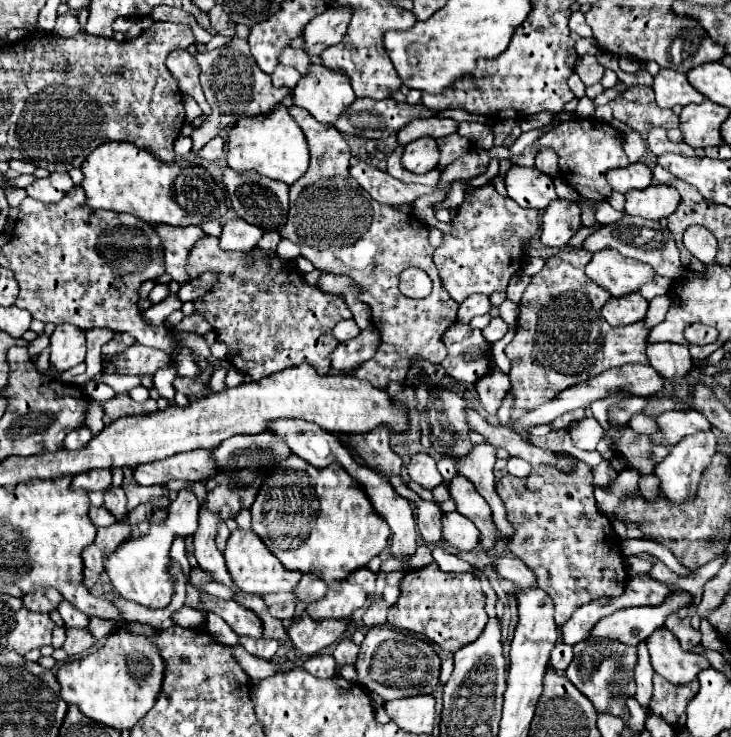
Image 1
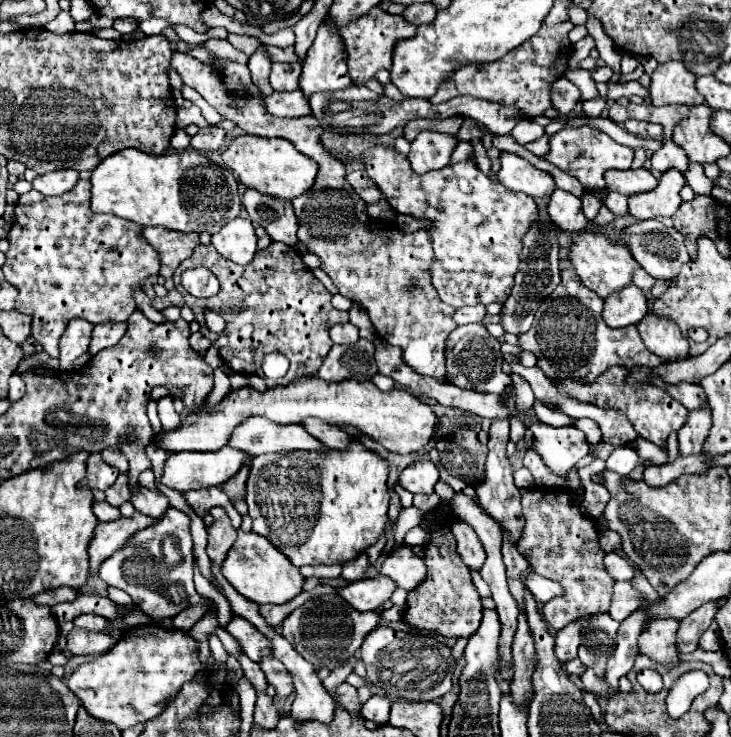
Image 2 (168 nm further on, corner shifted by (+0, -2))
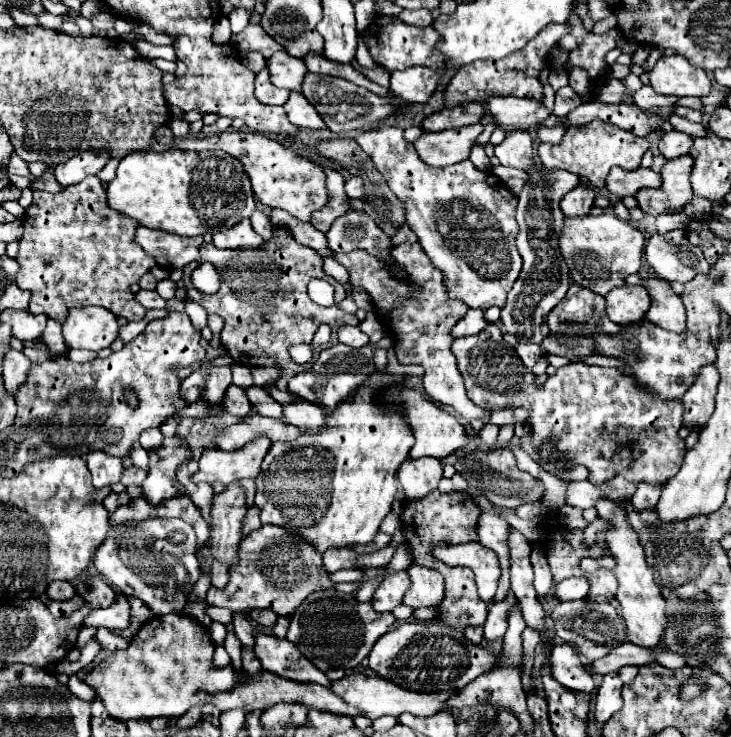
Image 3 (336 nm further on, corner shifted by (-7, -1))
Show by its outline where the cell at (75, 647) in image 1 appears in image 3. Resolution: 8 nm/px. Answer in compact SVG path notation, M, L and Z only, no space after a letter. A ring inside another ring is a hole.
M98 628L98 632L96 632L96 640L102 644L102 650L108 650L108 652L116 652L116 650L124 650L124 648L128 648L128 642L126 642L124 638L120 638L120 636L108 632L106 628L104 628L104 630Z

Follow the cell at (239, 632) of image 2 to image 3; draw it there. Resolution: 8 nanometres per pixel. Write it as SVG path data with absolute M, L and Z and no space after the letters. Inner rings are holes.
M260 634L256 636L254 652L264 670L282 678L292 678L296 682L320 682L324 686L330 682L326 674L318 670L308 658L304 658L300 650L296 650L296 646L292 646L288 640Z

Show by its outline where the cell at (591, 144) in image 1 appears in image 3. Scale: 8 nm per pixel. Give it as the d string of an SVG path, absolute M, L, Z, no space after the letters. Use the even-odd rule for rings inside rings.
M592 120L590 124L584 124L584 126L568 126L562 142L556 146L540 144L538 156L548 170L552 170L552 168L568 170L568 172L588 180L596 190L604 190L606 188L604 180L606 180L610 168L620 166L624 170L636 170L636 168L640 168L640 160L646 150L648 150L646 138L636 138L634 134L630 134L622 128L616 128L616 126L600 122L600 120Z

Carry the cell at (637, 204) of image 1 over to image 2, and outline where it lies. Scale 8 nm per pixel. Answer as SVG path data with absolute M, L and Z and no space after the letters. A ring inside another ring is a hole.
M665 171L659 179L659 185L647 193L635 193L629 197L629 213L635 219L655 219L671 217L679 205L679 191L685 185L685 177L677 171Z

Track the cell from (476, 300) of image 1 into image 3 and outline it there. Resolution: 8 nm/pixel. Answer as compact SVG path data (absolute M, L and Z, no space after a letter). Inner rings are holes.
M468 310L468 314L456 322L456 326L452 328L452 338L462 338L462 336L470 336L480 332L486 326L484 320L484 312L482 310Z

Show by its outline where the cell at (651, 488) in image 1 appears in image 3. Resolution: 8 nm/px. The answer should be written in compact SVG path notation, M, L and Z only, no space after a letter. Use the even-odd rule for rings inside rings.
M640 486L640 490L636 490L636 494L632 496L632 508L636 512L654 508L660 492L662 492L662 486Z

